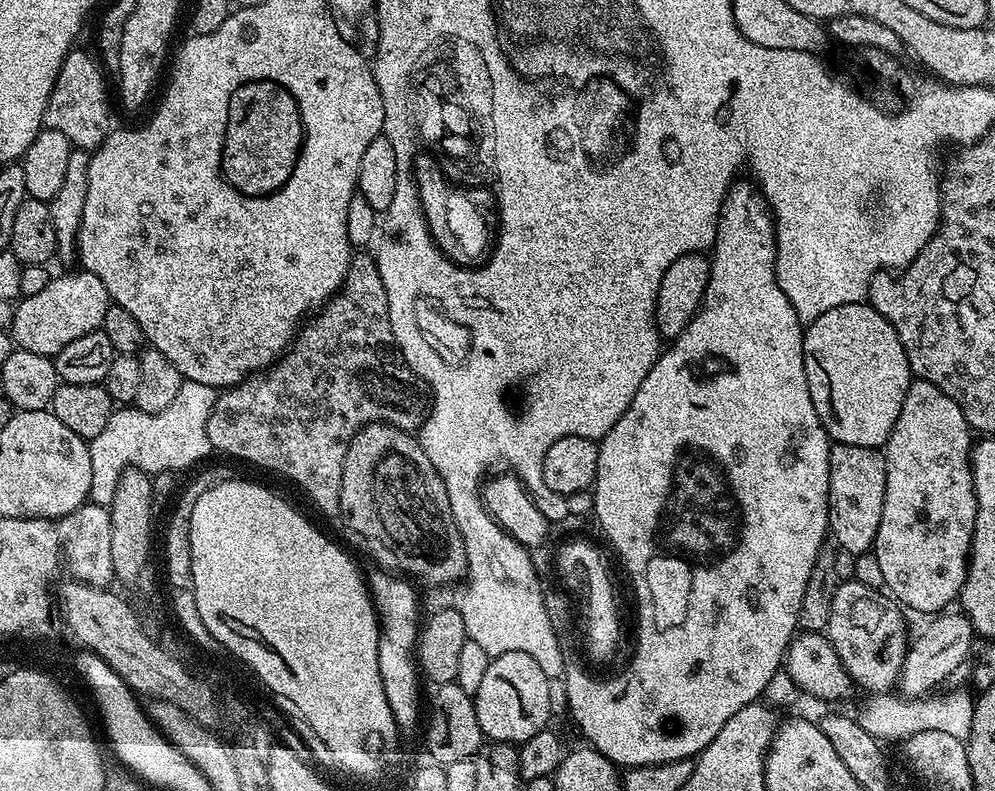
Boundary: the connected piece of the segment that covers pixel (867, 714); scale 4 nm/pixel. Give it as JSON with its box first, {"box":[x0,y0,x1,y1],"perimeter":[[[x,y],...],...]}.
{"box":[854,690,975,742],"perimeter":[[[964,690],[941,694],[903,698],[892,692],[869,693],[854,715],[867,733],[882,742],[887,742],[887,740],[902,742],[913,736],[919,736],[922,730],[941,730],[943,733],[965,741],[972,729],[975,699]]]}

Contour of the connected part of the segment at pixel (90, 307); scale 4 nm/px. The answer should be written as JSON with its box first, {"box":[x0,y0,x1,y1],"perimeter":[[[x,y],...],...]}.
{"box":[10,271,110,358],"perimeter":[[[75,271],[65,276],[53,275],[42,291],[23,297],[15,305],[10,335],[16,348],[55,358],[63,348],[70,346],[70,342],[74,342],[74,338],[82,338],[82,334],[90,334],[103,325],[106,310],[110,307],[106,286],[102,286],[94,274]]]}

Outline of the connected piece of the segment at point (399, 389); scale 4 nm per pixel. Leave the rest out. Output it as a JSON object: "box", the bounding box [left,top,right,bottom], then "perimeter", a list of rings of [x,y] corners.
{"box":[206,254,430,518],"perimeter":[[[368,254],[353,255],[352,267],[340,291],[297,331],[288,351],[271,368],[254,372],[233,388],[223,389],[206,422],[206,434],[213,450],[293,480],[326,515],[334,518],[340,516],[346,450],[360,429],[368,424],[389,424],[415,433],[423,428],[430,411],[425,385],[413,374],[396,345],[382,274],[375,259],[364,255]]]}

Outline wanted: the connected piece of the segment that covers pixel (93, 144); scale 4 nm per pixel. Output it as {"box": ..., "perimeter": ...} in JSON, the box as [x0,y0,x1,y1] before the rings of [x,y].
{"box":[44,50,113,150],"perimeter":[[[79,50],[66,54],[58,70],[58,78],[54,82],[54,90],[50,94],[44,115],[47,127],[58,130],[58,134],[66,134],[73,148],[85,150],[99,148],[113,127],[112,112],[108,109],[108,84],[103,76],[105,73],[97,57],[93,53],[92,56]]]}

